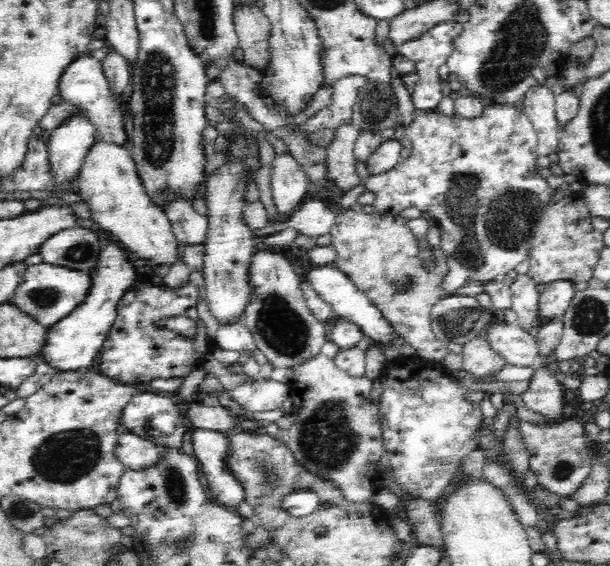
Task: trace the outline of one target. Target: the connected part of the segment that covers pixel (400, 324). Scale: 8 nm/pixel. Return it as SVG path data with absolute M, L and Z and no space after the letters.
M340 203L331 204L335 221L330 229L330 244L326 247L334 249L335 267L343 270L350 280L376 305L383 318L392 324L398 334L414 347L418 357L440 365L448 356L448 344L437 338L433 331L432 310L442 299L450 296L450 291L444 287L444 280L448 274L446 259L434 247L424 244L424 237L418 238L417 234L407 225L407 219L399 214L380 214L374 211L366 214L363 210L356 211L342 207Z

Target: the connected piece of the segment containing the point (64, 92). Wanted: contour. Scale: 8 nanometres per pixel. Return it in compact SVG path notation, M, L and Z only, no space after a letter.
M88 53L70 62L70 65L62 72L58 87L62 101L86 110L88 120L95 126L95 139L97 141L100 137L109 137L117 145L126 145L127 138L122 123L124 114L120 114L119 106L115 106L115 102L111 101L108 86L103 62L96 60Z

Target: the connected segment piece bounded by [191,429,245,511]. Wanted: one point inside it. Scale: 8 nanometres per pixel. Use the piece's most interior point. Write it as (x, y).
(210, 446)

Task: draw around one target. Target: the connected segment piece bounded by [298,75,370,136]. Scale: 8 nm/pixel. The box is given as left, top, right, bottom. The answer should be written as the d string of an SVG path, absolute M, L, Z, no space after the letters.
M351 75L340 78L332 86L332 104L301 124L298 133L310 136L320 130L335 129L338 124L350 121L353 107L357 102L357 94L366 84L370 84L370 80L364 76Z

